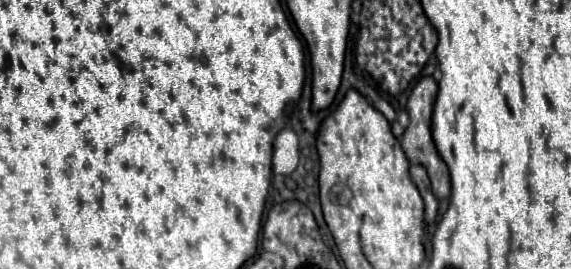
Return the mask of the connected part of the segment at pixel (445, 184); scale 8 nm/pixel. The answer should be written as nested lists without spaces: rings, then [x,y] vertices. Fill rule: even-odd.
[[[432,75],[422,77],[416,83],[416,87],[412,89],[412,93],[408,97],[408,103],[406,103],[406,111],[410,115],[410,125],[406,127],[400,143],[402,143],[404,153],[408,155],[408,159],[412,163],[420,163],[428,169],[428,177],[430,177],[430,183],[432,183],[432,191],[436,191],[436,197],[446,199],[450,195],[450,171],[448,171],[448,165],[444,163],[444,159],[440,157],[440,153],[434,145],[434,139],[432,139],[432,111],[434,111],[436,93],[438,93],[438,83]]]

